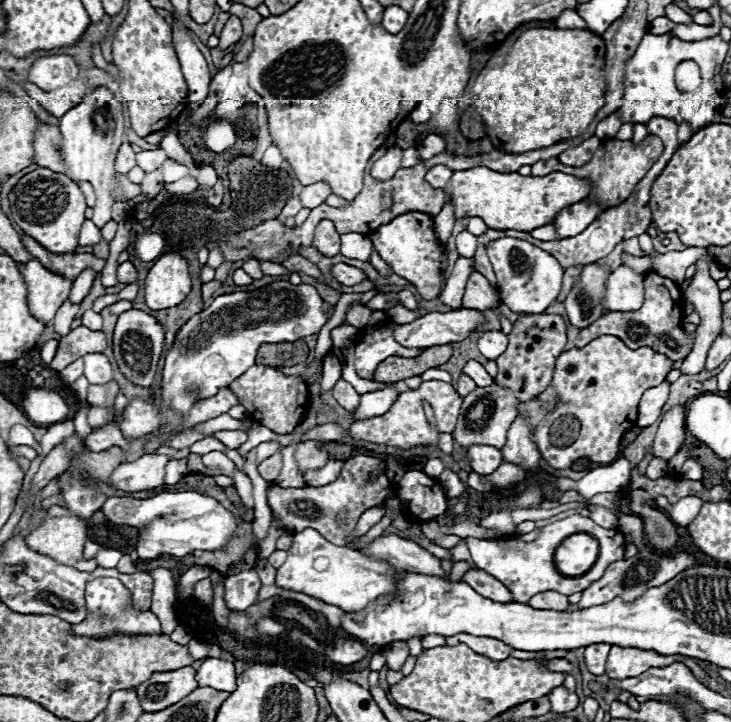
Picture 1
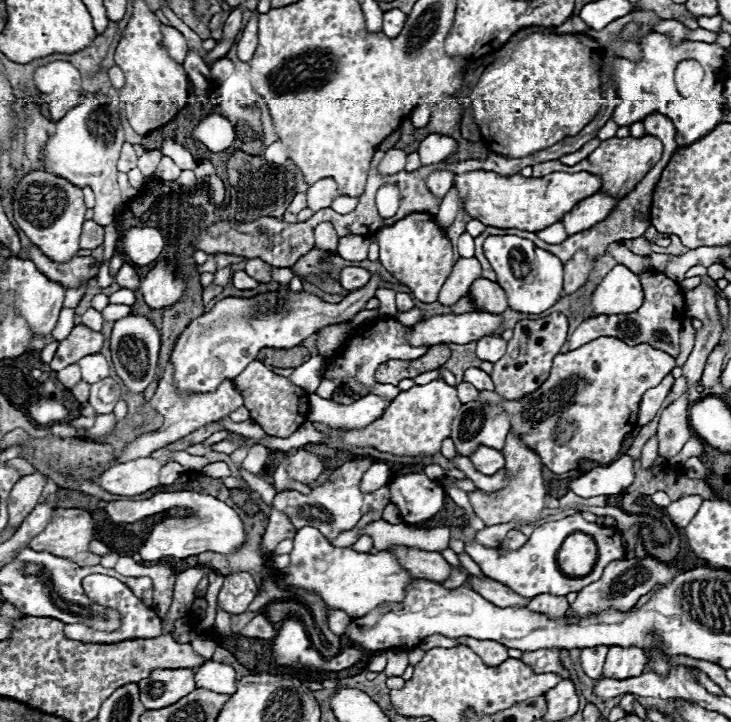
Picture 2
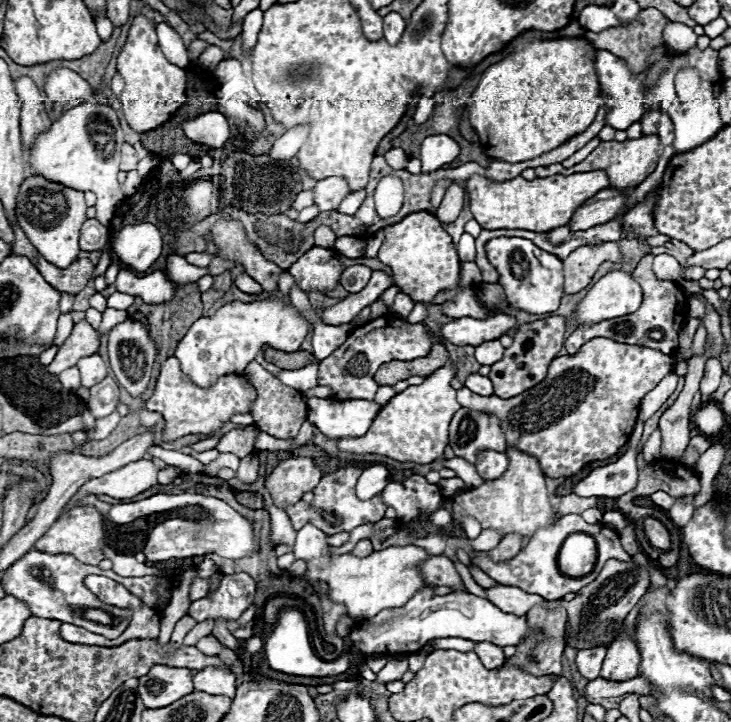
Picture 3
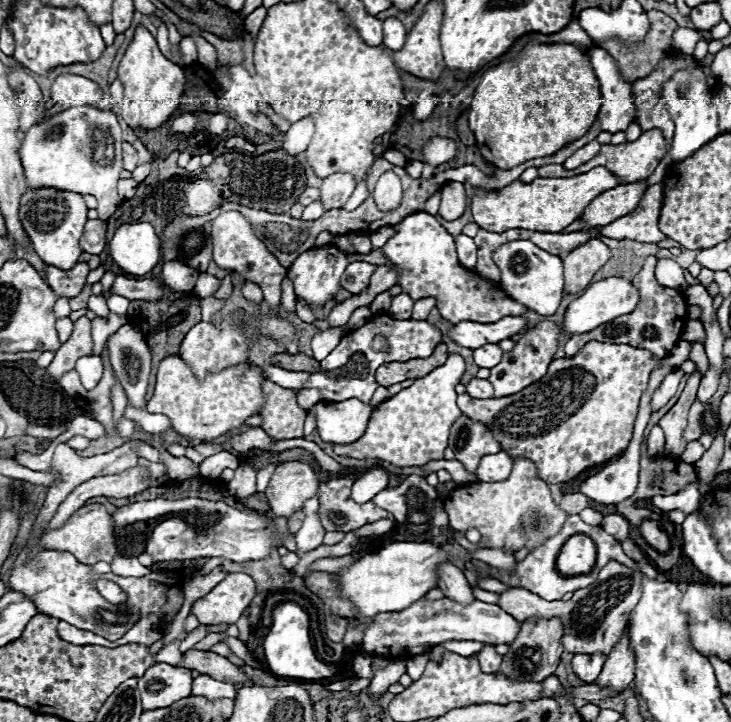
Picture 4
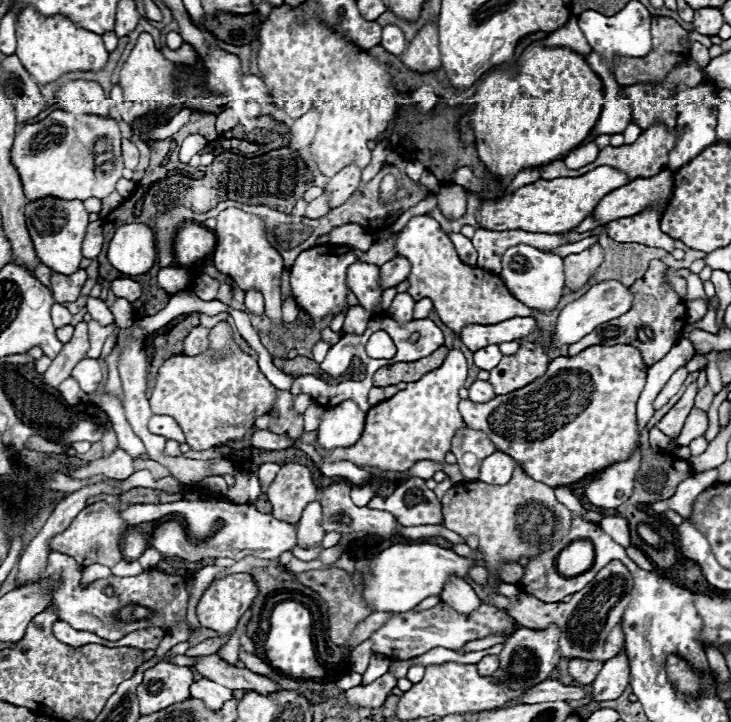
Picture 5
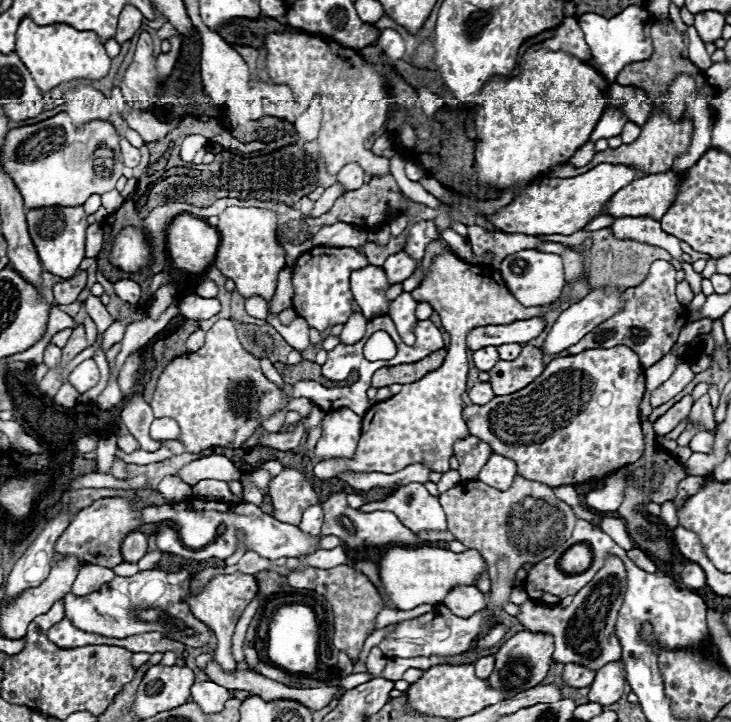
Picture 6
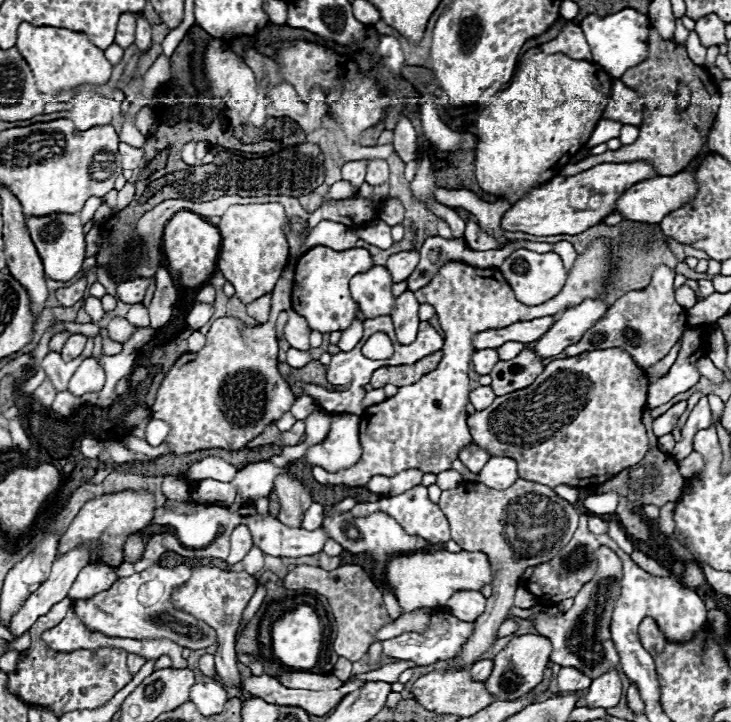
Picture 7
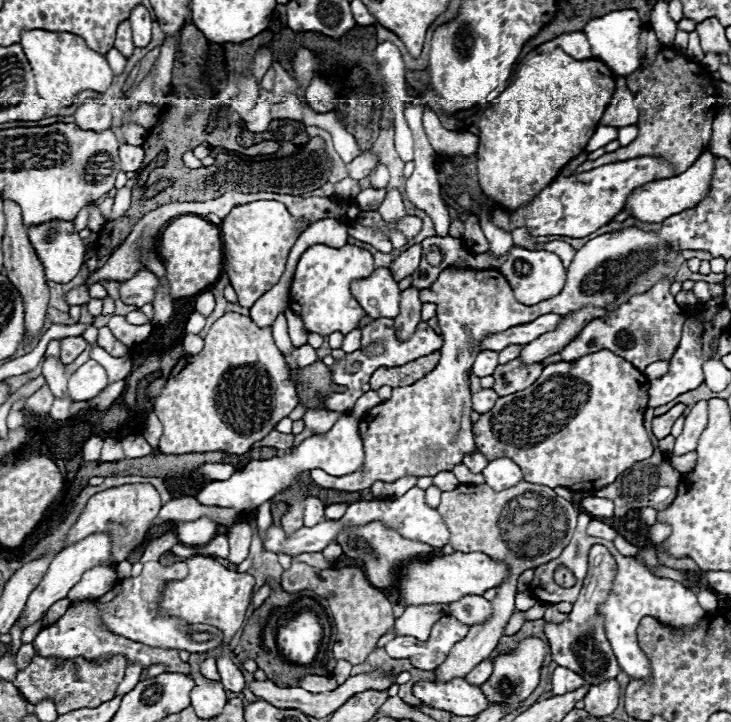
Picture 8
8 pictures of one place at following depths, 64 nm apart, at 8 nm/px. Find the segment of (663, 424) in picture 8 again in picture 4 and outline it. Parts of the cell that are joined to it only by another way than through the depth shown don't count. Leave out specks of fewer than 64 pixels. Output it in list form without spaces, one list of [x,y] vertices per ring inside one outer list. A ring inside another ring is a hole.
[[[694,370],[690,374],[690,378],[686,382],[686,388],[680,394],[678,402],[670,408],[668,414],[664,414],[660,418],[660,428],[664,430],[664,436],[666,436],[664,454],[668,458],[674,458],[676,460],[684,452],[684,448],[686,448],[684,430],[686,430],[686,424],[688,424],[688,410],[690,410],[690,404],[696,398],[696,390],[698,390],[700,380],[702,380],[702,374],[698,370]]]

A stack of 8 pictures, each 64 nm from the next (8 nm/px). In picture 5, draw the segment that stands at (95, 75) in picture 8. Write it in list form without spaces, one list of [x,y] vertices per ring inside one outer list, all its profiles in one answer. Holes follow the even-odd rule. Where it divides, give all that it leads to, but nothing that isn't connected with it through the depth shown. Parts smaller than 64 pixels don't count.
[[[32,6],[24,8],[18,14],[16,38],[18,38],[16,56],[40,84],[54,82],[58,76],[74,70],[100,70],[108,60],[108,52],[104,48],[100,34],[76,26],[68,16],[62,14],[42,16]]]

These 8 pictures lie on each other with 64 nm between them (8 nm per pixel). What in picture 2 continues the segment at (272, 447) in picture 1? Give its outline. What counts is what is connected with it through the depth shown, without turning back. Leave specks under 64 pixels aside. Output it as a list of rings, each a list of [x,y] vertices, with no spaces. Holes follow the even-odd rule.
[[[256,444],[256,446],[248,452],[246,460],[242,462],[244,470],[248,470],[248,472],[252,472],[252,474],[260,474],[262,468],[264,468],[264,464],[266,464],[266,460],[268,460],[268,456],[270,456],[270,452],[272,452],[270,448]]]

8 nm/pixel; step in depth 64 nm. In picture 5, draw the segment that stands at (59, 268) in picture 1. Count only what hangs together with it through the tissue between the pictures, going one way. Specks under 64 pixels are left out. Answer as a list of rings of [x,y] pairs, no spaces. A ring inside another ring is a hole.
[[[78,268],[72,276],[60,276],[58,272],[52,272],[52,294],[56,302],[74,302],[80,296],[82,284],[86,282],[88,274],[84,268]]]

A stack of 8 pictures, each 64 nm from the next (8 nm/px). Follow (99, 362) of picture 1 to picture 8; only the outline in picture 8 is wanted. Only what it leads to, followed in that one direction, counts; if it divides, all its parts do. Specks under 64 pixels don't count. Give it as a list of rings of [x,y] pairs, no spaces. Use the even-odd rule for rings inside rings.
[[[88,360],[70,376],[68,392],[72,400],[90,400],[98,396],[106,388],[106,384],[106,370],[98,362]]]

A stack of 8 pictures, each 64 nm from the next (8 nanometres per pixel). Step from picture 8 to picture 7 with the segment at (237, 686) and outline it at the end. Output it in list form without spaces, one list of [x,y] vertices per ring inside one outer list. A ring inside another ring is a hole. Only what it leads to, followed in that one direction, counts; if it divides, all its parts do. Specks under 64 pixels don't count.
[[[198,566],[192,570],[192,578],[174,590],[172,602],[176,608],[180,608],[186,614],[192,614],[194,618],[206,622],[210,628],[216,630],[218,636],[218,650],[214,654],[216,658],[216,672],[226,682],[226,686],[236,686],[240,682],[240,672],[236,668],[236,630],[242,618],[242,612],[256,592],[258,582],[252,574],[246,572],[228,572],[214,566]]]

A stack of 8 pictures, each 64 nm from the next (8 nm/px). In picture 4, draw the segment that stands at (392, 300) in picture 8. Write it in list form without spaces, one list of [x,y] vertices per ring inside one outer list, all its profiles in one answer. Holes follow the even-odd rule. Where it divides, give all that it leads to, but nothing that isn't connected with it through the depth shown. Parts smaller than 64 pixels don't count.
[[[352,262],[346,266],[344,276],[342,276],[342,288],[346,288],[352,294],[360,294],[362,290],[368,288],[370,276],[374,274],[376,266],[366,264],[366,262]]]

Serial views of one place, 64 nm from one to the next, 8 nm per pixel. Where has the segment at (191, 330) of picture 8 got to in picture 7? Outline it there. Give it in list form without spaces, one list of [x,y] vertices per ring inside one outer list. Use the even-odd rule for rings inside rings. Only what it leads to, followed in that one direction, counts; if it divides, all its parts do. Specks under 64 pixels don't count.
[[[192,302],[186,315],[186,324],[194,330],[198,330],[200,326],[204,326],[210,316],[214,314],[214,304],[202,304],[202,302]]]

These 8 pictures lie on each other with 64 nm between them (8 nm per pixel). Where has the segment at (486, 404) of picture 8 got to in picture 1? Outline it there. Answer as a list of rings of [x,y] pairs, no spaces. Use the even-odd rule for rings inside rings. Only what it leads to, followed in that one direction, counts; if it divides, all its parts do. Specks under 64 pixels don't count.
[[[470,360],[466,366],[464,366],[464,374],[466,376],[470,376],[474,382],[476,382],[476,386],[490,386],[492,384],[492,378],[488,376],[488,372],[484,370],[484,366],[480,364],[480,362],[476,362],[476,360]]]

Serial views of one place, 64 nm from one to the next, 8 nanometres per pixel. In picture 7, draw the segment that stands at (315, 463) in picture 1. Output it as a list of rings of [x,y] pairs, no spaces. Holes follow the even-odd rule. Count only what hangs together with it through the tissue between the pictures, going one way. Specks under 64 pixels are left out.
[[[280,474],[274,480],[272,492],[278,496],[278,502],[280,502],[278,520],[286,526],[298,528],[302,524],[304,512],[314,502],[310,490],[294,474]]]

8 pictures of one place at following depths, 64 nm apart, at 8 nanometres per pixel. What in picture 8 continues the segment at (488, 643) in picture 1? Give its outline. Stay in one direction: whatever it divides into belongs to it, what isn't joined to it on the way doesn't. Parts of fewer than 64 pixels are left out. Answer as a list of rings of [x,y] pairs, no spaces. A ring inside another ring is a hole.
[[[482,660],[480,664],[476,664],[476,668],[472,668],[472,672],[466,674],[466,680],[470,684],[480,686],[490,678],[490,674],[492,674],[492,662],[490,660]]]

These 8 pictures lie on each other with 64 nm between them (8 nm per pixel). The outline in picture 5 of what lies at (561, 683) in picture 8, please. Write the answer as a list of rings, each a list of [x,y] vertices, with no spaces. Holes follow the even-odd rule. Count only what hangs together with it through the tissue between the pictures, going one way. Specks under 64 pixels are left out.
[[[570,660],[570,666],[568,666],[568,672],[572,674],[572,678],[578,682],[578,684],[590,684],[596,674],[600,672],[602,668],[602,662],[598,660]]]

